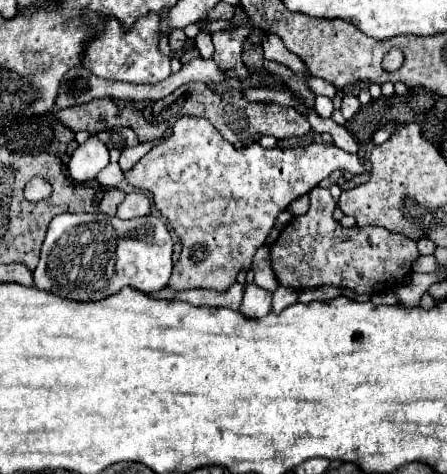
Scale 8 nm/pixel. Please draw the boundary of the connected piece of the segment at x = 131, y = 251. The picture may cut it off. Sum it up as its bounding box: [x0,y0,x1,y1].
[33,213,171,301]

